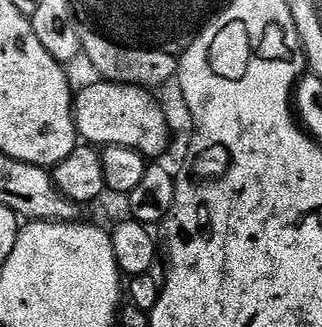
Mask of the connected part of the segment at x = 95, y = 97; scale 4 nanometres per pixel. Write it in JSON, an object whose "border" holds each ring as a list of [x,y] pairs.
{"border":[[[106,80],[78,89],[73,107],[78,135],[98,148],[122,146],[139,151],[146,159],[160,159],[157,157],[169,146],[169,122],[152,96],[148,89]]]}

